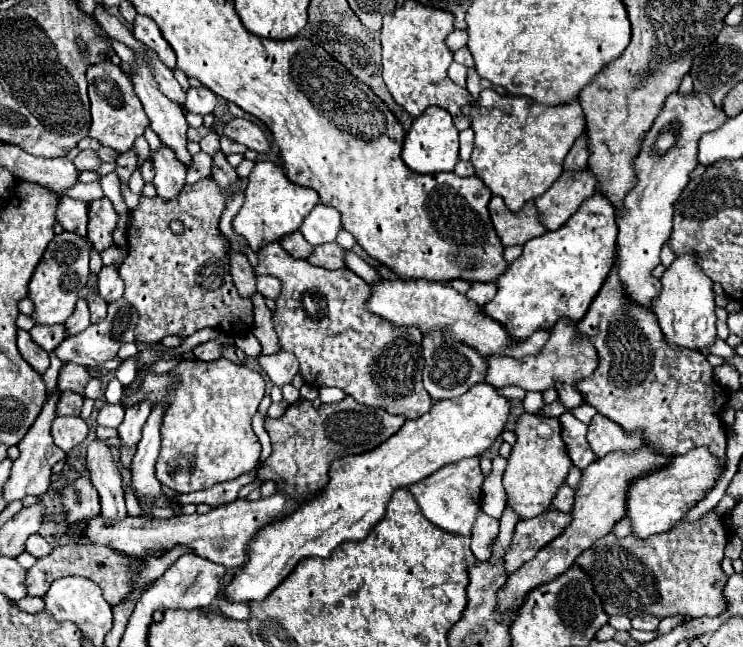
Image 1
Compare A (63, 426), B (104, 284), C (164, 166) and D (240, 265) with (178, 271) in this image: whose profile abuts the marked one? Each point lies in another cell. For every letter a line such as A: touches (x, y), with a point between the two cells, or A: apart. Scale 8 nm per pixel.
A: apart
B: touches (122, 280)
C: touches (172, 199)
D: touches (231, 276)

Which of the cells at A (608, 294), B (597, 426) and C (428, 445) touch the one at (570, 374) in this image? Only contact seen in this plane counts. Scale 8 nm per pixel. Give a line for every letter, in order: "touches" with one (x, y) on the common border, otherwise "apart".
A: touches (595, 349)
B: apart
C: touches (490, 384)

